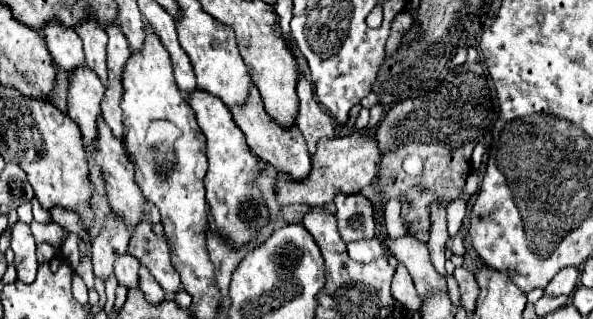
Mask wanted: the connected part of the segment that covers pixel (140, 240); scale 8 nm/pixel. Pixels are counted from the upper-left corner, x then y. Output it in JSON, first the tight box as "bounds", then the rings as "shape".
{"bounds":[128,218,180,296],"shape":[[[144,218],[132,230],[128,252],[140,260],[142,266],[150,270],[156,282],[168,296],[174,296],[180,290],[180,276],[170,262],[170,248],[164,236],[152,232],[152,224]]]}

